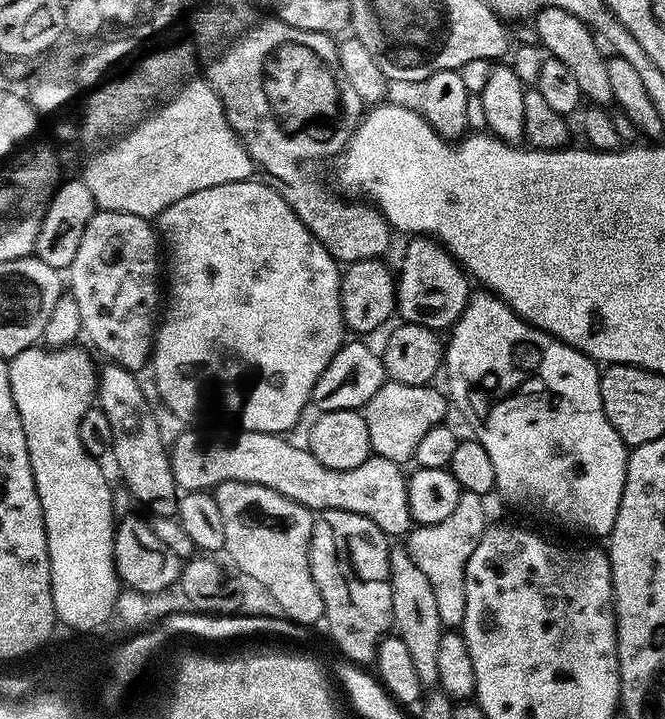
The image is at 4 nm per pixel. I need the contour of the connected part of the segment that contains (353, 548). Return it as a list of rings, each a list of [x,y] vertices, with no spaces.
[[[321,508],[312,521],[312,545],[308,547],[308,561],[314,582],[322,594],[324,603],[323,623],[336,643],[341,657],[361,666],[368,666],[376,659],[376,647],[380,639],[392,628],[390,586],[389,537],[370,518],[354,514],[350,510]]]

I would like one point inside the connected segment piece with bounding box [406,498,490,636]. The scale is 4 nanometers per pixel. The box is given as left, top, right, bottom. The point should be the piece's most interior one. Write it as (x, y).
(439, 549)

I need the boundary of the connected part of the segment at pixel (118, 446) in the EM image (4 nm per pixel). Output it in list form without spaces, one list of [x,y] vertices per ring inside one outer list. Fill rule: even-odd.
[[[105,363],[99,369],[96,381],[95,403],[110,418],[112,447],[110,456],[116,459],[116,468],[132,496],[137,496],[152,511],[153,517],[176,516],[178,489],[172,473],[169,449],[159,433],[156,412],[150,400],[143,396],[136,381],[135,371],[121,364]]]

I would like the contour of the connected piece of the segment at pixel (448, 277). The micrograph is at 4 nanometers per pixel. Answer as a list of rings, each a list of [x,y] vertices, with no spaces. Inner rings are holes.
[[[425,233],[410,239],[406,258],[396,276],[396,312],[403,323],[416,323],[418,326],[447,325],[459,311],[464,297],[466,276],[460,273],[459,260],[435,233]]]

